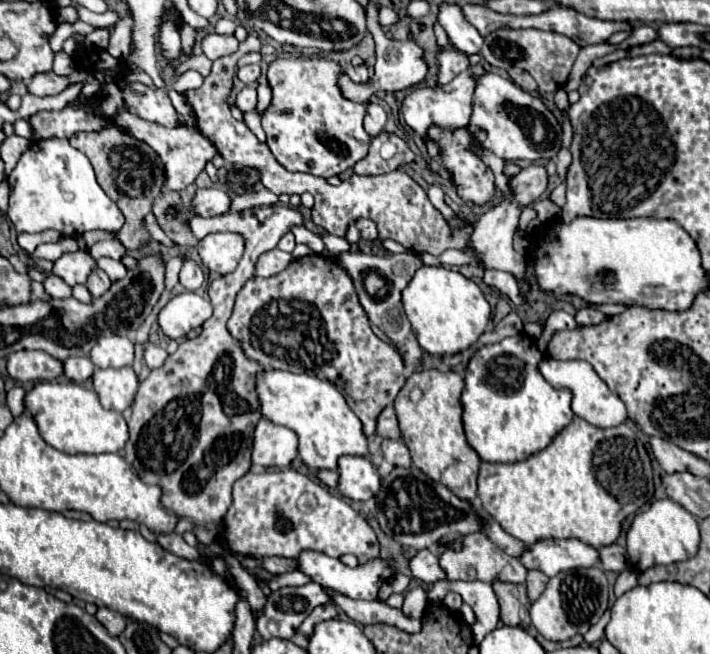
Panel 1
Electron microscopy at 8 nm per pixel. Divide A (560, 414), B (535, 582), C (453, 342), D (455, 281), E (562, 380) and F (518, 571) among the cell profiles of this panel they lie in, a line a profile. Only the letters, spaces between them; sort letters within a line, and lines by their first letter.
A
B
C D
E
F

